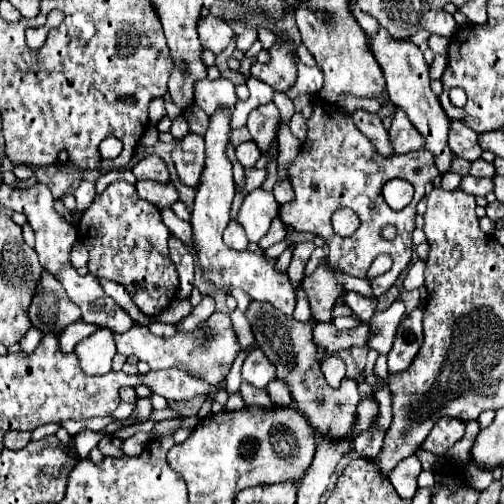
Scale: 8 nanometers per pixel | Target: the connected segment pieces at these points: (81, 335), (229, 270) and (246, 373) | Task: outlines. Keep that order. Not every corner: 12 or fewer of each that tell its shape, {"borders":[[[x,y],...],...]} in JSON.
{"borders":[[[78,320],[62,332],[60,348],[74,352],[80,340],[98,330],[96,324]],[[230,112],[210,116],[190,224],[204,280],[292,316],[286,272],[222,242],[236,194]],[[260,348],[242,366],[242,380],[266,388],[276,368]]]}

